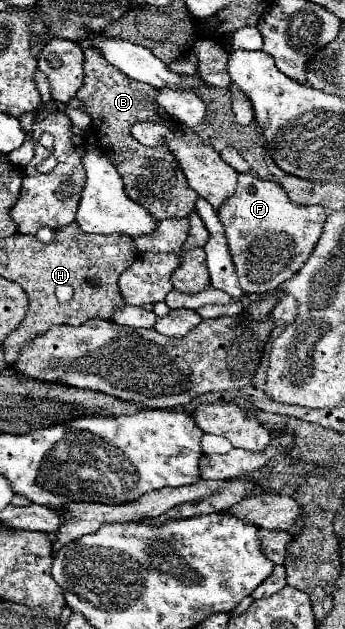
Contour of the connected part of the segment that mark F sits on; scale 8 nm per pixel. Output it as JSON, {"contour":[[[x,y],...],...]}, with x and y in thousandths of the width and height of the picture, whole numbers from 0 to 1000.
{"contour":[[[728,275],[687,278],[687,304],[629,332],[652,361],[664,399],[710,466],[774,466],[843,444],[913,396],[948,335],[936,329],[843,329],[826,304],[791,288],[757,288]]]}

